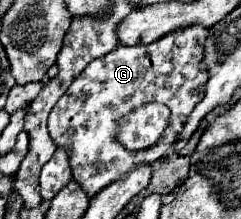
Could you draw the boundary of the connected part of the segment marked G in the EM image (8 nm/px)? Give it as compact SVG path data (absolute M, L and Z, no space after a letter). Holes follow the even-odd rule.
M189 25L163 35L151 45L117 45L105 57L91 61L57 101L49 115L49 133L57 145L65 145L69 149L73 179L81 185L89 199L135 167L153 165L165 157L167 149L183 131L189 113L205 95L205 83L209 79L209 71L203 65L207 35L207 27ZM149 101L167 103L171 109L169 123L155 145L141 151L125 151L125 147L121 147L121 143L113 137L117 121L123 113L129 113L129 109L137 109L137 105L145 105Z

